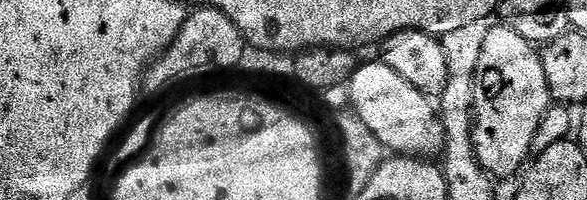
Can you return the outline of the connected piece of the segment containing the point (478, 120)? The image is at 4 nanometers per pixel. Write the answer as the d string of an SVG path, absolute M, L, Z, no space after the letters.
M502 25L488 26L475 78L473 127L475 155L488 175L496 180L507 179L524 170L533 155L538 126L552 106L540 48L521 37L521 33L513 33L513 29Z

